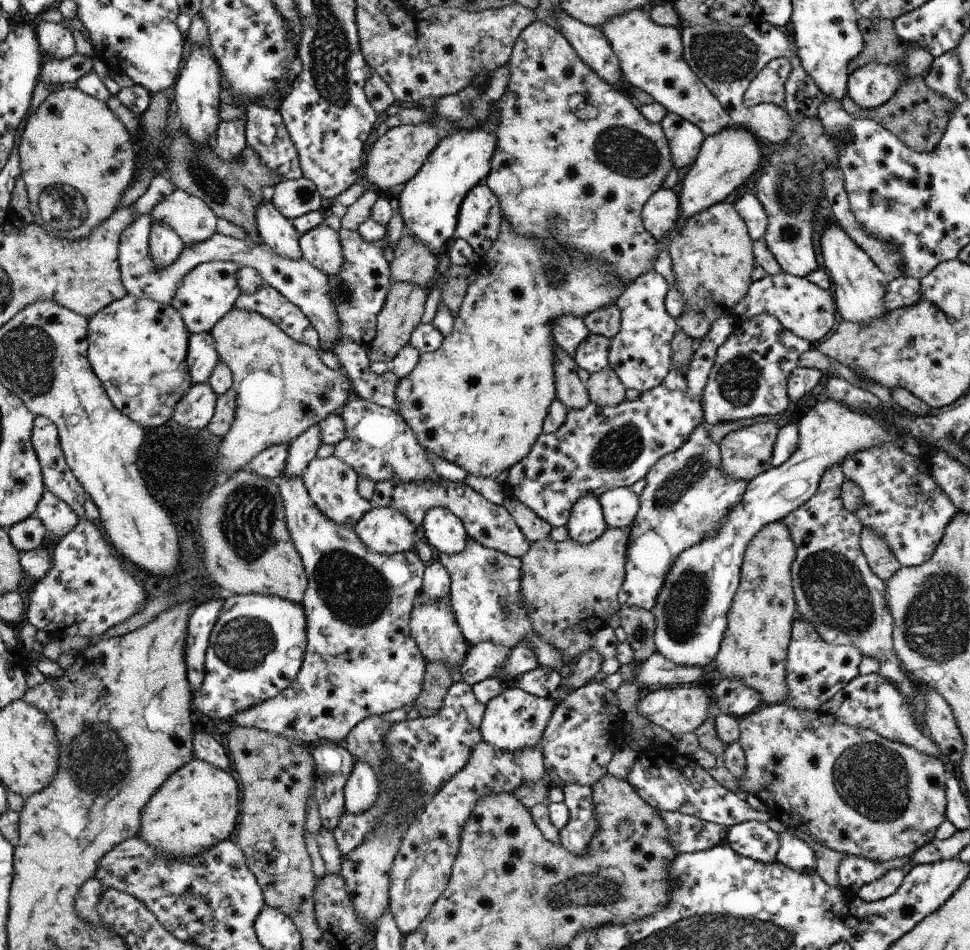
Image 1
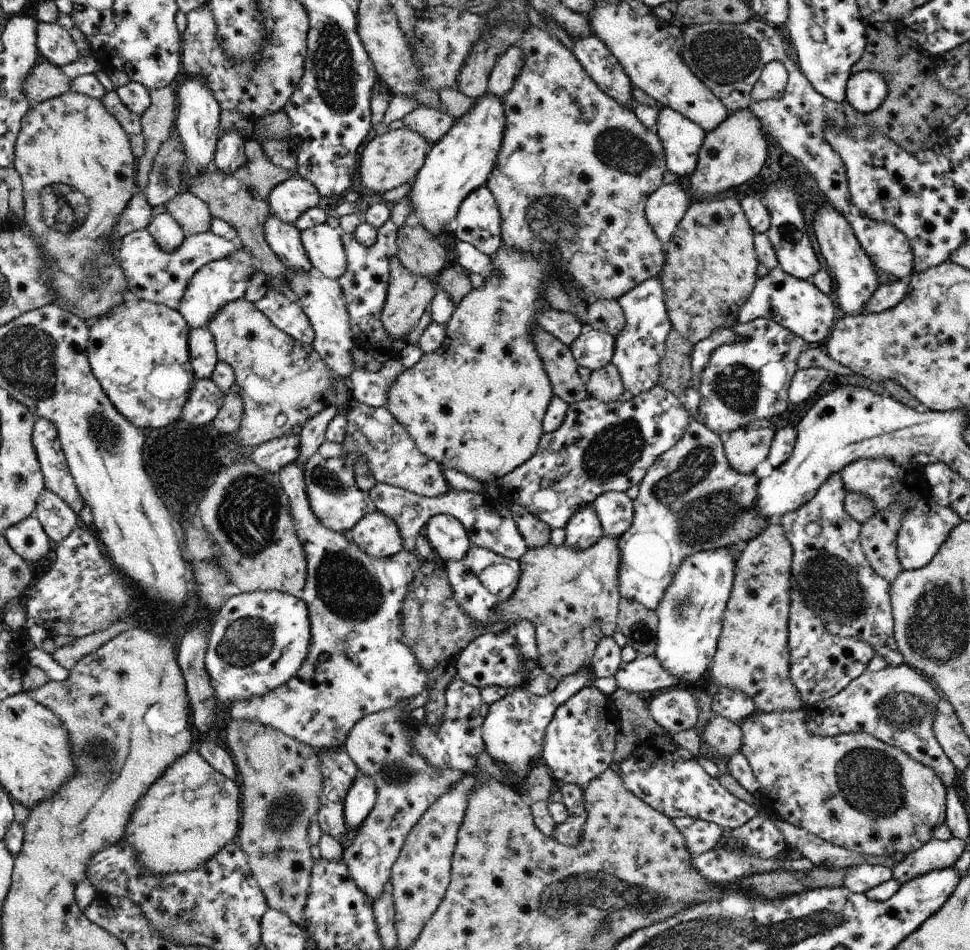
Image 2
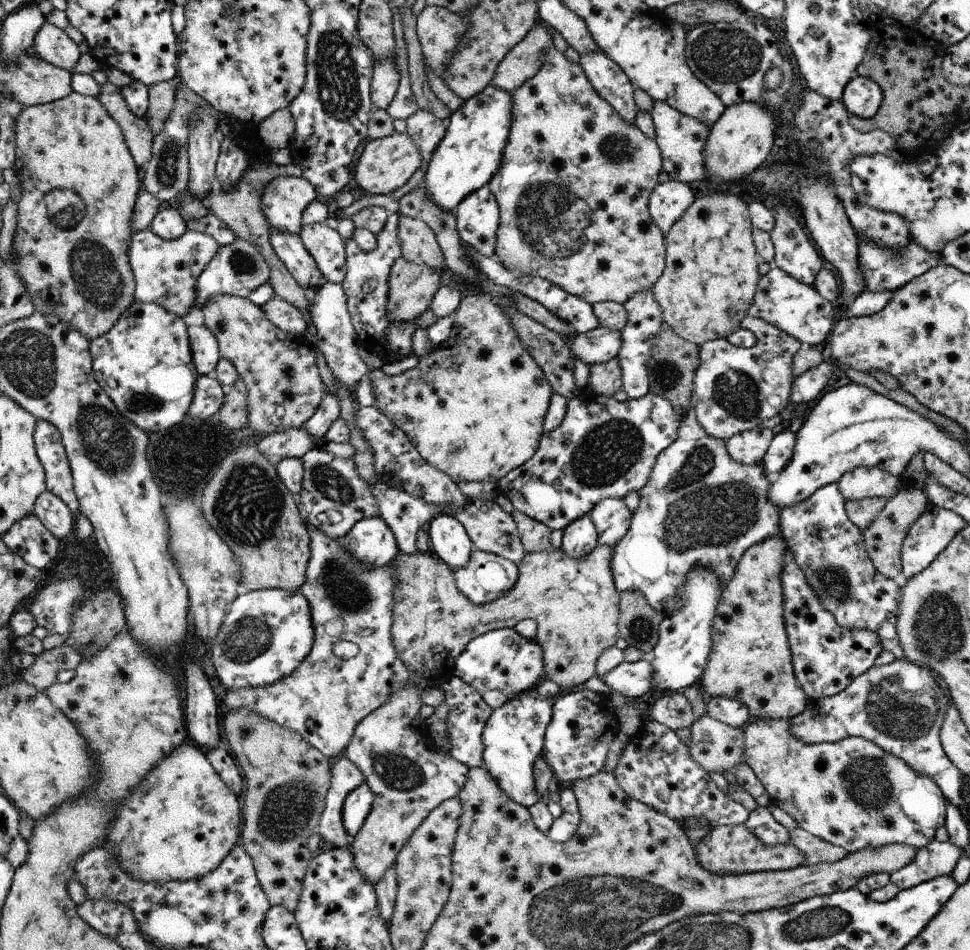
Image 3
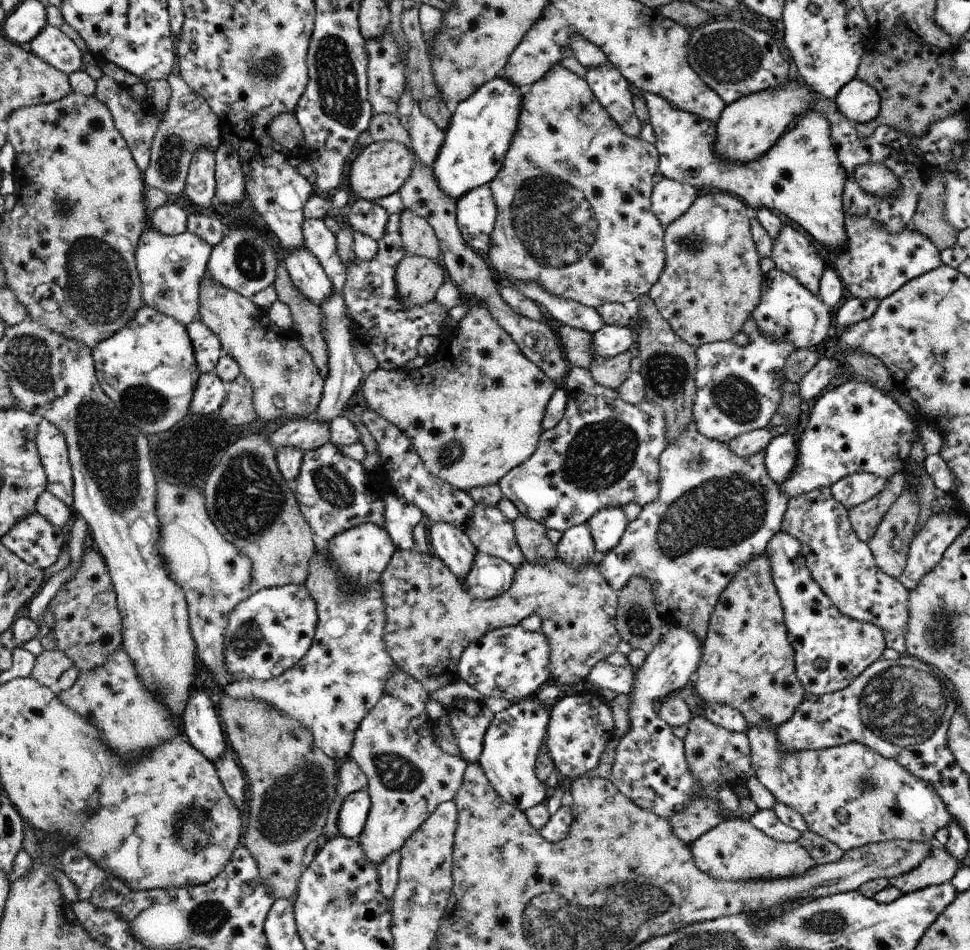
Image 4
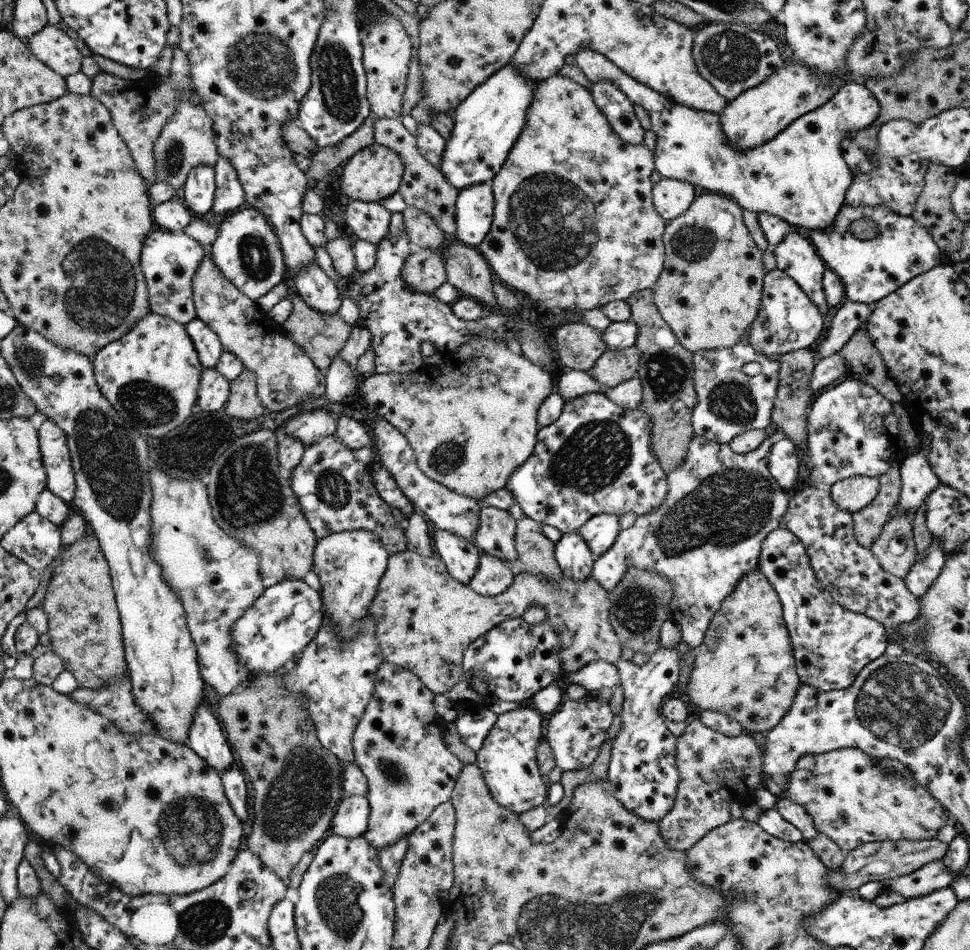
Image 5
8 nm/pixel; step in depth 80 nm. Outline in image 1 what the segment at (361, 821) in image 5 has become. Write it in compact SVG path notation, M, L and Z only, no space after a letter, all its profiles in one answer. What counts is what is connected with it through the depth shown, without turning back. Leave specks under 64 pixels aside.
M355 761L354 770L343 790L345 812L351 815L365 813L381 793L380 780L368 763Z

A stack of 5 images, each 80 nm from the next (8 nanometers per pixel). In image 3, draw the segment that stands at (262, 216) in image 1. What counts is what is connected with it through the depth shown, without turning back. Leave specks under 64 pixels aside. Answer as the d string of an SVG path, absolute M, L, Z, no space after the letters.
M271 227L270 237L275 253L301 287L304 287L306 291L311 291L326 282L316 267L314 258L304 247L299 234L290 234Z

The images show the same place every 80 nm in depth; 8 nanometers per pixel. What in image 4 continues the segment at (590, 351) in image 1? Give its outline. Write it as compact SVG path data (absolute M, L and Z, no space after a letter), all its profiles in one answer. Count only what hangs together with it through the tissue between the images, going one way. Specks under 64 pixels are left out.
M605 325L592 336L594 358L614 358L636 345L636 337L628 326Z

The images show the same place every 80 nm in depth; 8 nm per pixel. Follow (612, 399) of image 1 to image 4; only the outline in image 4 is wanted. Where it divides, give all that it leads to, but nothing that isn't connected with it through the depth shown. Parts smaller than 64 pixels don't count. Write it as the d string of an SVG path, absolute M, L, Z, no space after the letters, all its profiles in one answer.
M629 349L614 358L600 358L597 356L592 360L589 372L596 384L604 388L618 389L628 379L631 374L632 349Z

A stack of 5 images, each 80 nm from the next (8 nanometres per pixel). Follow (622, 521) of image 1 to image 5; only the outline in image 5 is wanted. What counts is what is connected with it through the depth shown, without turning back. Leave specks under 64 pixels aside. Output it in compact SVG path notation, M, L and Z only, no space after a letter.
M609 514L596 515L578 530L595 558L606 553L615 544L621 532L618 524L619 517Z

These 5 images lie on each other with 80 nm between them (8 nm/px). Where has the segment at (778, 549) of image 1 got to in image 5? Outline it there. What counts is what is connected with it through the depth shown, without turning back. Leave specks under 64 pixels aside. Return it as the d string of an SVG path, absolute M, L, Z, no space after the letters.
M762 571L748 573L735 586L720 605L719 612L712 617L711 626L702 644L695 648L695 653L685 698L692 701L696 713L714 711L725 714L740 724L744 732L756 736L774 729L794 704L802 680L796 670L791 638L783 617L782 599Z

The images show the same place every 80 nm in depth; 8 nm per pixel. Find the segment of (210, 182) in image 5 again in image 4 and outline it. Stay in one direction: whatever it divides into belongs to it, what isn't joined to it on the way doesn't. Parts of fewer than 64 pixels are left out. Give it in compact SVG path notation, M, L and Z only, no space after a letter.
M204 146L190 160L184 192L190 202L198 208L208 208L214 200L214 188L216 188L214 158L216 158L216 152L208 150L208 146Z

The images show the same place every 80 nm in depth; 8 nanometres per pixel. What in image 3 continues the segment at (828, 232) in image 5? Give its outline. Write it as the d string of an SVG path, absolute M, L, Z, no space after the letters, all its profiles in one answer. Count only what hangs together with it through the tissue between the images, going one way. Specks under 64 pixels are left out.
M860 239L860 242L861 265L863 266L863 272L867 276L868 282L867 292L898 291L902 286L911 282L912 278L917 278L925 274L928 270L941 263L939 254L932 254L928 250L922 250L920 244L916 244L912 239L910 239L908 246L904 250L898 250L898 252L882 248L880 244L876 244L876 241Z

